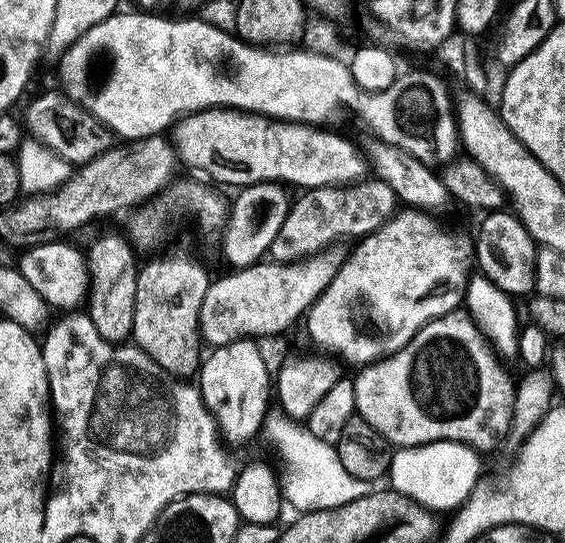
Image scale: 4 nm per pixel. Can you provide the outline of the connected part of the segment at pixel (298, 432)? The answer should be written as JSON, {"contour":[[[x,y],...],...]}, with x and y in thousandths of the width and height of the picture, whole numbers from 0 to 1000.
{"contour":[[[487,753],[474,759],[465,790],[471,801],[474,797],[478,816],[506,855],[504,878],[501,871],[497,882],[499,913],[510,932],[513,928],[526,937],[524,943],[550,945],[558,939],[591,937],[662,906],[658,888],[632,884],[616,873],[600,847],[595,821],[559,808],[543,786],[508,766],[503,755]]]}

